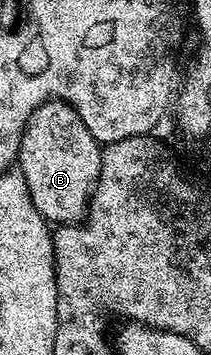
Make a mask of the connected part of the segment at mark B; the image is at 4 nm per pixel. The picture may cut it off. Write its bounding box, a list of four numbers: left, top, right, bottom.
[17,101,102,225]

